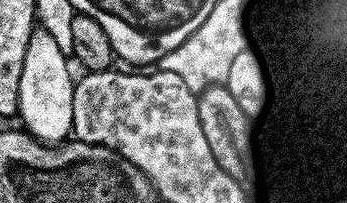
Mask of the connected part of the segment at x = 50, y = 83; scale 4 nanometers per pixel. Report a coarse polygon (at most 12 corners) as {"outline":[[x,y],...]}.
{"outline":[[67,53],[52,68],[22,63],[21,127],[58,144],[71,135],[75,77]]}

